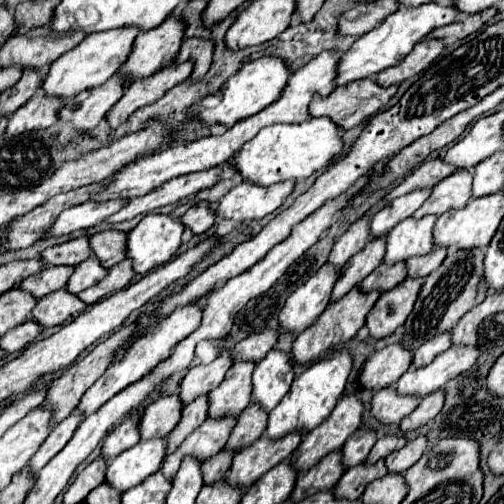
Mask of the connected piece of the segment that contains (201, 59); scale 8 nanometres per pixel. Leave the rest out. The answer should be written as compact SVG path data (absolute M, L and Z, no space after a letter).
M187 38L187 40L183 40L181 50L173 64L193 60L193 74L189 76L189 80L195 82L195 80L203 78L203 74L207 74L207 70L211 66L211 58L213 58L213 44L209 40Z

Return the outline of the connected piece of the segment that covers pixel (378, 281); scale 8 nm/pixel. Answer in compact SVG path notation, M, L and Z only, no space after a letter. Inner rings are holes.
M401 262L401 264L395 264L395 266L385 266L385 264L381 264L381 266L377 266L377 268L359 284L359 290L361 290L363 294L369 294L369 292L373 292L373 290L377 290L377 292L383 294L383 292L399 286L399 282L405 280L405 274L407 274L407 270L405 270L405 264L403 264L403 262Z

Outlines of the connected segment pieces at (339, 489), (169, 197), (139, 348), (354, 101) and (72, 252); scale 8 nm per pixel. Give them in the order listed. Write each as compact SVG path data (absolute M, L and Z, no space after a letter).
M379 460L375 464L359 464L359 466L353 466L351 470L347 470L339 482L335 484L333 488L333 494L335 498L347 498L347 500L357 500L363 490L367 488L367 484L371 484L373 480L377 478L383 478L387 474L387 468L385 468L385 462Z
M217 166L217 168L209 168L205 172L191 172L187 176L173 178L171 182L165 182L163 186L155 188L153 192L149 192L145 196L139 196L139 198L133 198L123 210L119 210L111 218L107 218L107 222L115 224L115 222L131 220L137 214L147 214L155 208L175 204L175 202L179 202L179 200L183 200L191 194L197 194L205 188L215 186L219 182L219 174L221 174L221 168Z
M195 302L195 304L189 304L189 306L185 306L185 308L175 310L171 316L163 318L151 332L147 332L143 338L139 338L139 342L135 342L135 344L131 346L131 350L127 350L127 354L123 356L123 360L111 364L111 366L103 372L103 376L83 394L83 398L81 398L79 406L75 408L75 412L79 412L83 418L87 418L87 416L93 414L95 410L99 410L107 400L111 400L119 390L123 390L123 388L127 388L129 384L141 380L151 368L155 368L163 358L169 356L171 348L173 348L179 340L183 340L187 334L191 334L191 332L199 326L199 322L201 322L201 306L203 306L203 302Z
M363 78L359 82L349 82L347 86L339 86L327 98L317 98L311 102L311 116L329 116L343 130L355 128L377 114L397 92L399 84L381 88L375 80Z
M89 236L73 238L69 242L63 242L63 244L47 248L41 254L41 258L43 258L45 264L53 264L53 266L63 266L63 264L77 266L83 260L91 258L91 246L87 246L87 242L89 242Z

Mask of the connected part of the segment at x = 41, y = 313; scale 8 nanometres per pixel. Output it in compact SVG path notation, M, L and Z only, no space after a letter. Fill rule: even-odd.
M63 290L51 292L47 296L43 296L37 306L33 308L33 318L43 326L43 328L51 328L51 326L59 326L65 320L69 320L75 314L81 314L87 310L87 304L79 302L79 296Z

